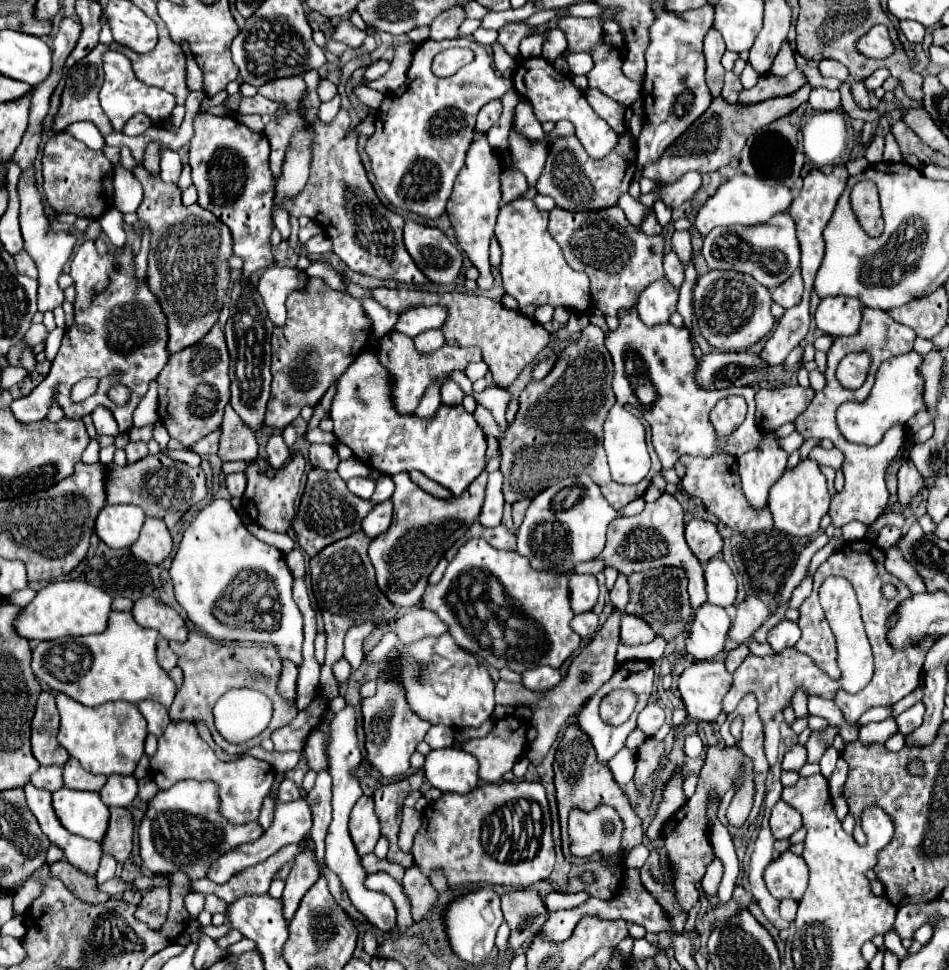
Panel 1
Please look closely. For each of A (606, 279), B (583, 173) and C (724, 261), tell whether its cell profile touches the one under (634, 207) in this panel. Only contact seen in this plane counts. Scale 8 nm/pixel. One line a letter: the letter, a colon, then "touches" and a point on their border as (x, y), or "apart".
A: touches (628, 219)
B: touches (619, 197)
C: apart

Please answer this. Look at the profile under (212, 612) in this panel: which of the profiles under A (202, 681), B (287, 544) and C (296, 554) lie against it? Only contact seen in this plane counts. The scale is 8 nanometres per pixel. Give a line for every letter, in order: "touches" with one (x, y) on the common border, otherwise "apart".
A: touches (266, 644)
B: touches (263, 541)
C: touches (288, 567)

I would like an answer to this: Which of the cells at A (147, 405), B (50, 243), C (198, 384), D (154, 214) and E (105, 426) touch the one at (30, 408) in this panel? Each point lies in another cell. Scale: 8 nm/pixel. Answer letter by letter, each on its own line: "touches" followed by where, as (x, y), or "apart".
A: touches (140, 401)
B: touches (73, 250)
C: touches (163, 367)
D: touches (163, 313)
E: touches (111, 413)

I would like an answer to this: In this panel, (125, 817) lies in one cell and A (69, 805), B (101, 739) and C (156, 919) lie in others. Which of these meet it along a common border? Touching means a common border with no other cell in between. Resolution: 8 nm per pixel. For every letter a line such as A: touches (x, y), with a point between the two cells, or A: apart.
A: touches (107, 824)
B: apart
C: apart

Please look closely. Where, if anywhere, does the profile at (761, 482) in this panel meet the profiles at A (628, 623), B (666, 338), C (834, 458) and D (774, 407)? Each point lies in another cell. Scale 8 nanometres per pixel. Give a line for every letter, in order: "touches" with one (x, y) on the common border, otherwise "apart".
A: apart
B: touches (754, 447)
C: apart
D: touches (766, 429)

